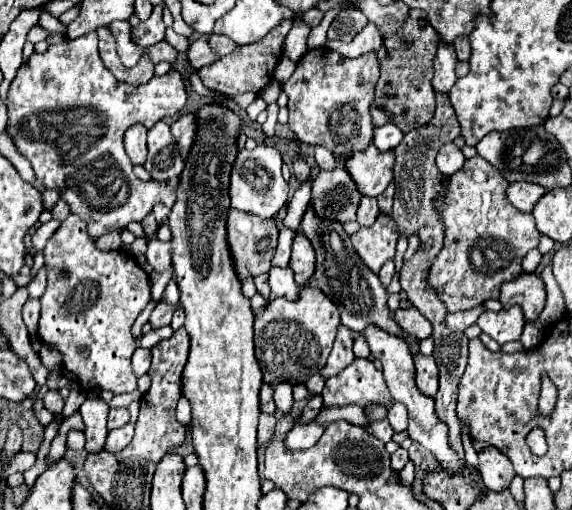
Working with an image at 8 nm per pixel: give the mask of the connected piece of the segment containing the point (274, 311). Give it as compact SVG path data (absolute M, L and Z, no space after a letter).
M306 285L296 301L276 299L266 303L256 313L254 323L254 349L260 363L264 383L306 383L312 375L320 373L332 351L336 329L340 327L340 311L332 301L320 293L316 285Z

